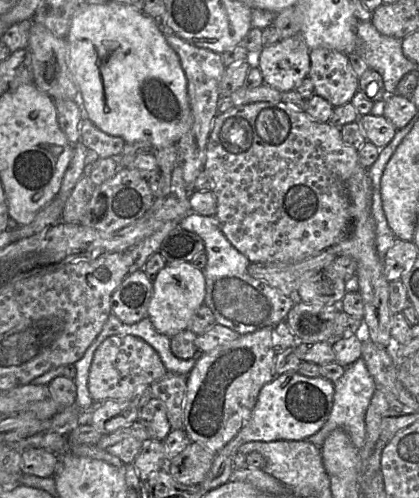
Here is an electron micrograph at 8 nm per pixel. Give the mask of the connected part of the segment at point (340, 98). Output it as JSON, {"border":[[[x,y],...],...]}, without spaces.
{"border":[[[325,47],[310,49],[309,55],[310,70],[308,77],[313,82],[314,94],[326,99],[333,107],[350,102],[359,90],[359,83],[348,56],[343,52]]]}

